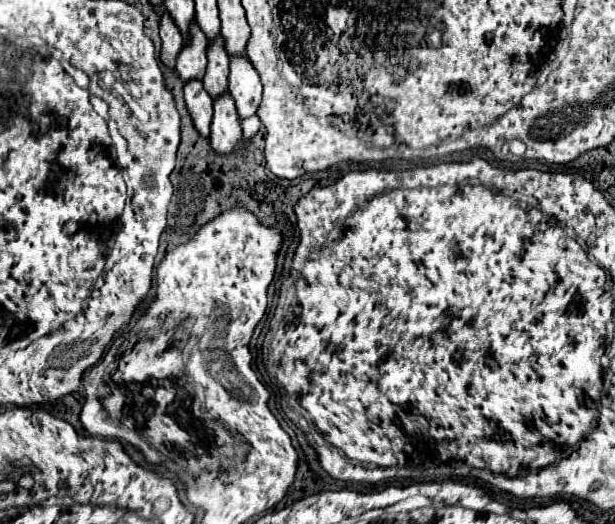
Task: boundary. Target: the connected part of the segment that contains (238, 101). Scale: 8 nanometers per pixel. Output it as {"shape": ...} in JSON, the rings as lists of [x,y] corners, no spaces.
{"shape":[[[230,58],[230,86],[228,92],[234,98],[236,114],[240,120],[256,114],[262,100],[262,82],[254,66],[246,58]]]}

